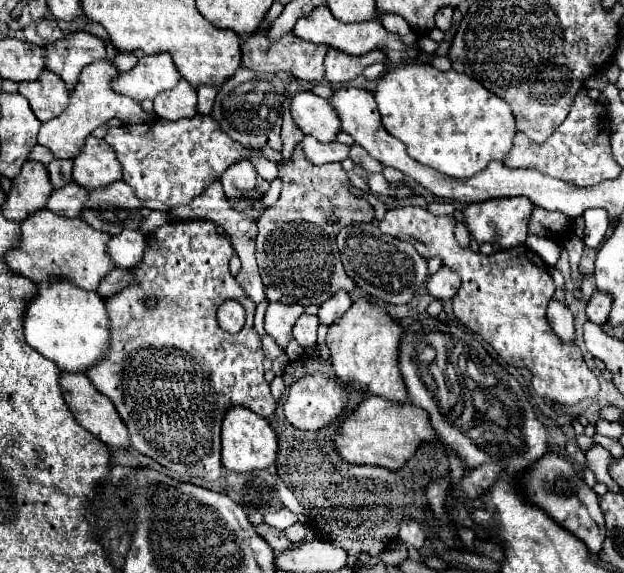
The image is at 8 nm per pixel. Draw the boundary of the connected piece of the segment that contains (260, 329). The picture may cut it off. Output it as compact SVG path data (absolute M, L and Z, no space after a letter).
M264 299L264 301L262 301L256 306L254 316L254 328L260 337L263 337L266 334L264 329L264 317L268 303L268 299Z

